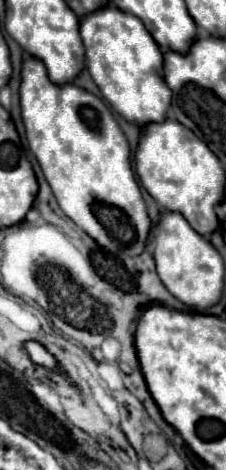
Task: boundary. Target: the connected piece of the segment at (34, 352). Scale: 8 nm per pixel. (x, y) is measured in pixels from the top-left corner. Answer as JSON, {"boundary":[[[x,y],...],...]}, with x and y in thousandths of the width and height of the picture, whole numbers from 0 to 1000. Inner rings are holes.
{"boundary":[[[111,726],[111,743],[119,743],[119,751],[128,751],[128,760],[137,760],[137,768],[155,777],[181,777],[181,781],[199,781],[217,789],[243,789],[243,794],[270,789],[261,768],[181,730],[164,730],[164,726]]]}

